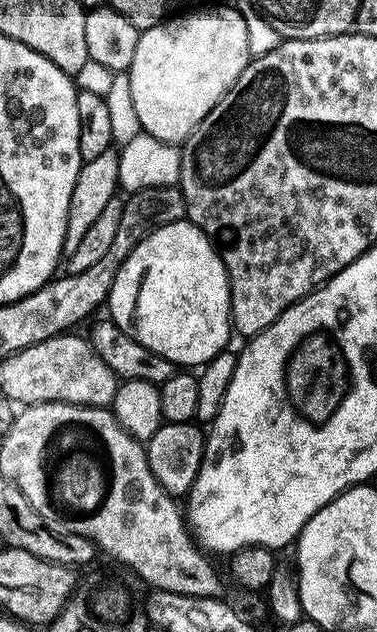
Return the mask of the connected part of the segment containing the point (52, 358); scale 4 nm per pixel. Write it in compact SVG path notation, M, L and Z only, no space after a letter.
M64 333L57 335L57 341L45 340L45 345L33 343L31 346L21 349L19 352L27 353L25 363L35 363L35 367L41 367L41 375L45 373L59 385L57 403L77 403L89 407L106 408L113 401L117 386L117 376L97 357L91 350L91 344L86 338L83 339L79 333Z

